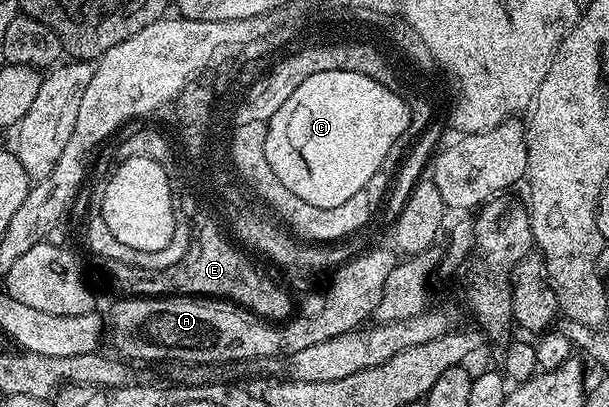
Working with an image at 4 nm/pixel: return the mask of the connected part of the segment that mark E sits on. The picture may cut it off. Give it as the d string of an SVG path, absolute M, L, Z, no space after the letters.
M217 220L198 221L196 225L198 226L197 240L194 241L194 247L182 264L176 265L164 273L158 273L154 270L129 265L123 261L107 260L105 262L107 279L122 292L122 295L130 297L189 295L221 299L231 301L233 305L244 307L258 317L264 317L275 323L285 322L295 312L296 301L293 301L276 282L269 281L241 253L243 250L225 232L222 234L218 230L220 225Z

